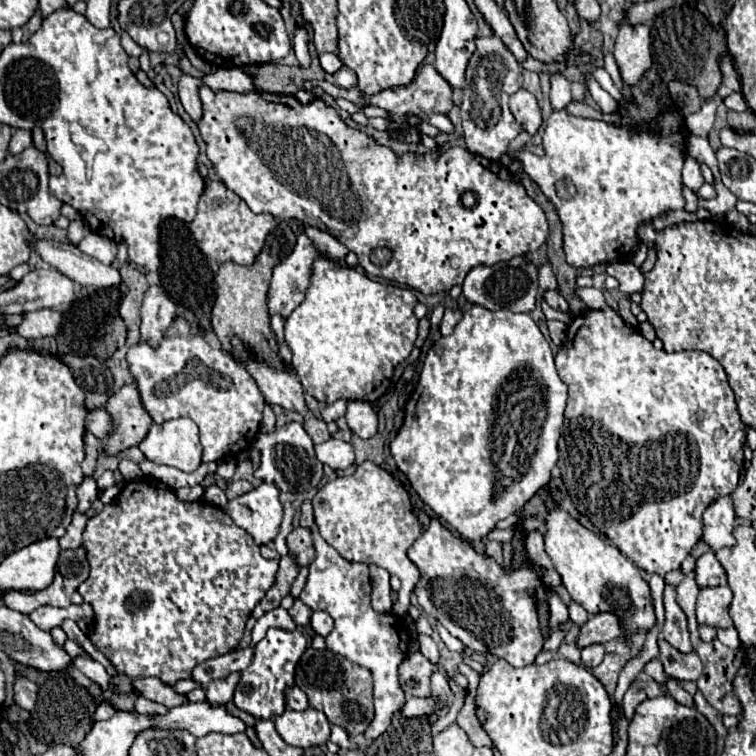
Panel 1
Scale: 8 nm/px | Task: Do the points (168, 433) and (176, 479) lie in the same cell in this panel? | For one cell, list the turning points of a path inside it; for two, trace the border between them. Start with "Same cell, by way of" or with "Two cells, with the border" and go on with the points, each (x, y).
Two cells, with the border (146, 458), (159, 465), (176, 467), (185, 473), (196, 471), (202, 463)

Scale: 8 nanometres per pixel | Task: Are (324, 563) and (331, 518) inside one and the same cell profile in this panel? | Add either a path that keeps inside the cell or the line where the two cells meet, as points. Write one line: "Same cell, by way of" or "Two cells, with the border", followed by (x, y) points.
Two cells, with the border (310, 498), (314, 509), (315, 523), (321, 537), (347, 561), (364, 563), (368, 566)

